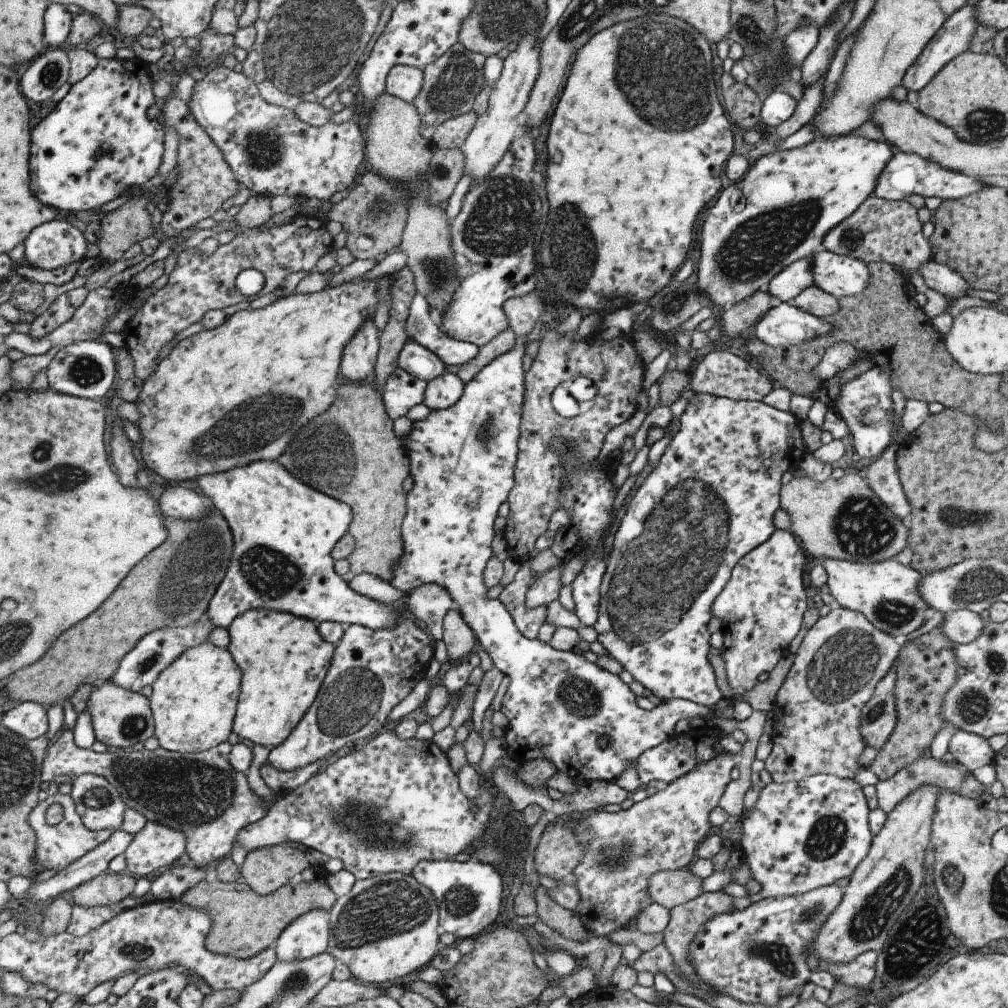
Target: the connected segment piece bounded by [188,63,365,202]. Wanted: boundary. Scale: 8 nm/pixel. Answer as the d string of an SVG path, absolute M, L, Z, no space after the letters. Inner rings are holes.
M219 63L211 69L206 78L195 83L188 106L190 107L194 118L198 120L198 124L203 126L203 129L209 136L211 136L211 140L215 142L215 146L217 146L217 148L221 150L223 156L225 156L225 160L227 160L227 164L231 166L238 182L246 185L251 193L254 194L265 194L267 196L272 196L273 198L276 196L284 196L285 198L288 198L291 195L301 194L301 196L306 196L309 199L314 198L327 202L331 200L333 194L335 195L337 192L343 193L349 188L354 182L357 172L359 172L361 162L363 162L363 155L365 154L365 150L363 150L364 139L360 132L361 128L355 118L338 124L327 123L319 127L308 126L290 109L280 108L279 106L267 103L267 100L263 98L263 94L259 91L259 86L255 84L255 80L251 80L245 72L235 72L228 67L225 67L222 63Z

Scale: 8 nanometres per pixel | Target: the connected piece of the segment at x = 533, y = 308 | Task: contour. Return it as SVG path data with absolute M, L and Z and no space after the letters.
M532 291L521 298L509 298L503 304L503 312L507 316L509 328L516 336L528 338L538 323L541 306L545 304L537 292Z

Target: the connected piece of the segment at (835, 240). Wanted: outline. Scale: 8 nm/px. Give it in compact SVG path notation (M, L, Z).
M872 195L867 196L854 212L851 212L847 218L841 220L823 236L820 249L834 254L851 256L851 258L857 258L865 263L882 261L895 268L897 266L907 268L910 284L916 293L922 293L927 298L922 311L929 321L935 316L941 316L943 312L947 312L951 318L955 318L965 308L992 308L991 302L967 295L949 300L949 298L945 298L945 294L935 292L925 285L917 268L930 260L931 250L929 242L923 237L921 230L922 224L917 219L916 209L910 203L904 200L879 199Z

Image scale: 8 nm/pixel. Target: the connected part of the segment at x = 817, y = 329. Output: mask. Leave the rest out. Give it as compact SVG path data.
M776 302L751 328L759 342L769 348L791 348L801 342L809 342L817 336L831 334L833 324L820 317L812 316L791 307L789 304Z

